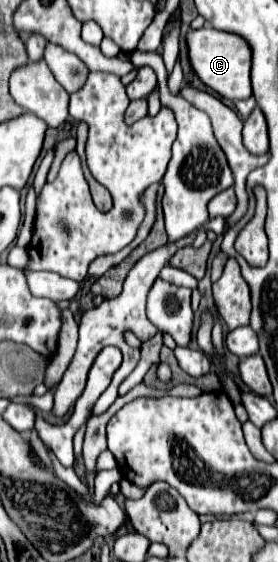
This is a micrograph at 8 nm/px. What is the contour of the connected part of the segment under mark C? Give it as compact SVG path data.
M202 27L196 31L188 31L188 53L192 69L198 73L198 77L222 97L238 101L248 99L252 95L252 49L244 37L218 29L214 31L214 27Z

